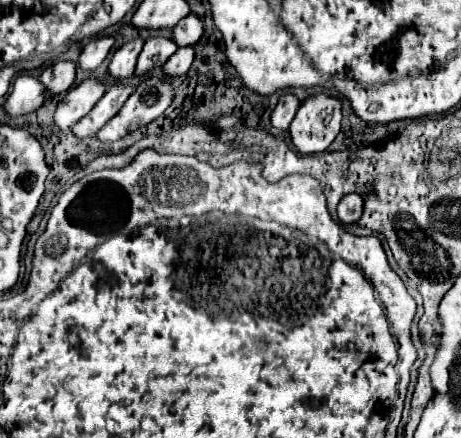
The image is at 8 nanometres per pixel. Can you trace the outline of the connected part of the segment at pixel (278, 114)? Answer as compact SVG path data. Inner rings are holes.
M285 92L279 98L279 102L277 102L277 106L275 106L273 114L271 114L271 124L277 130L287 130L289 124L291 124L291 120L293 120L293 116L295 116L295 112L297 112L297 108L299 108L297 96L291 94L291 92Z

